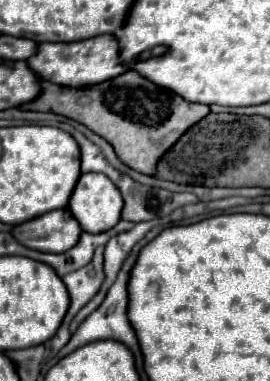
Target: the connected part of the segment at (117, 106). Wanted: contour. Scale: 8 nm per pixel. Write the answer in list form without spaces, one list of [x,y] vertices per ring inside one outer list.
[[[128,71],[124,75],[118,75],[116,79],[78,89],[56,87],[54,83],[46,81],[42,83],[40,99],[30,101],[22,109],[52,111],[84,123],[94,133],[112,143],[116,155],[128,167],[148,175],[156,173],[160,157],[178,141],[178,137],[210,113],[208,105],[190,103],[180,95],[176,95],[174,91],[154,85],[138,71]]]

